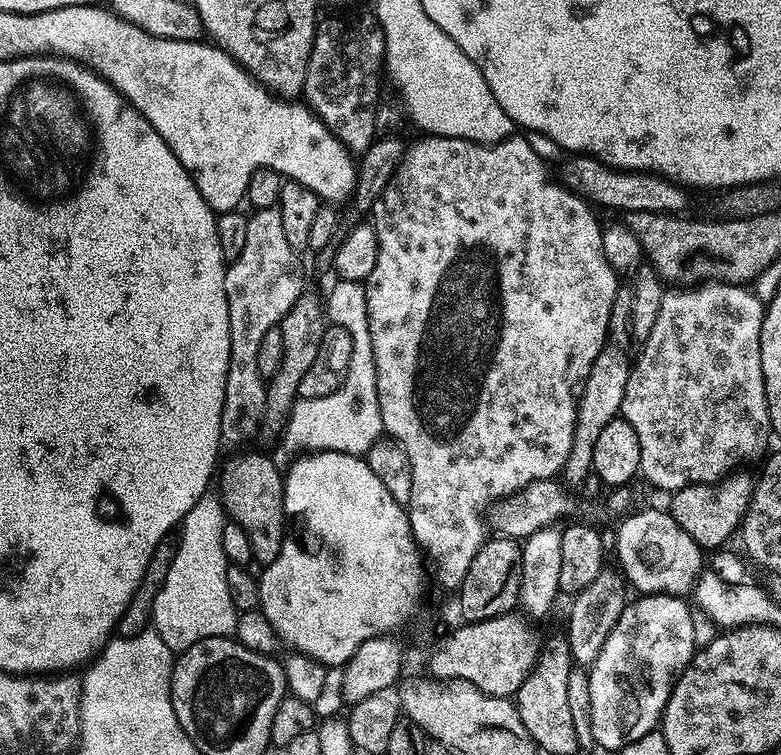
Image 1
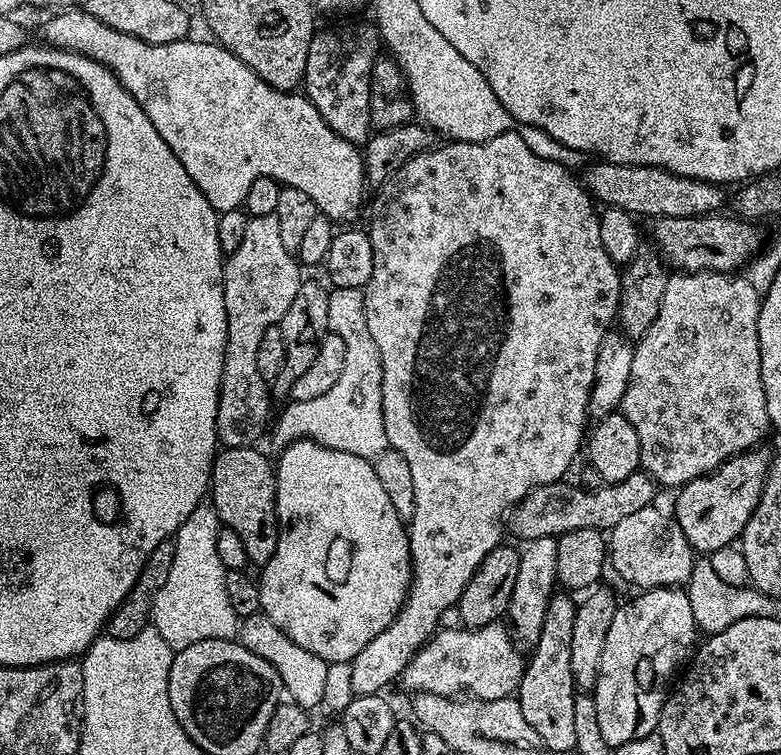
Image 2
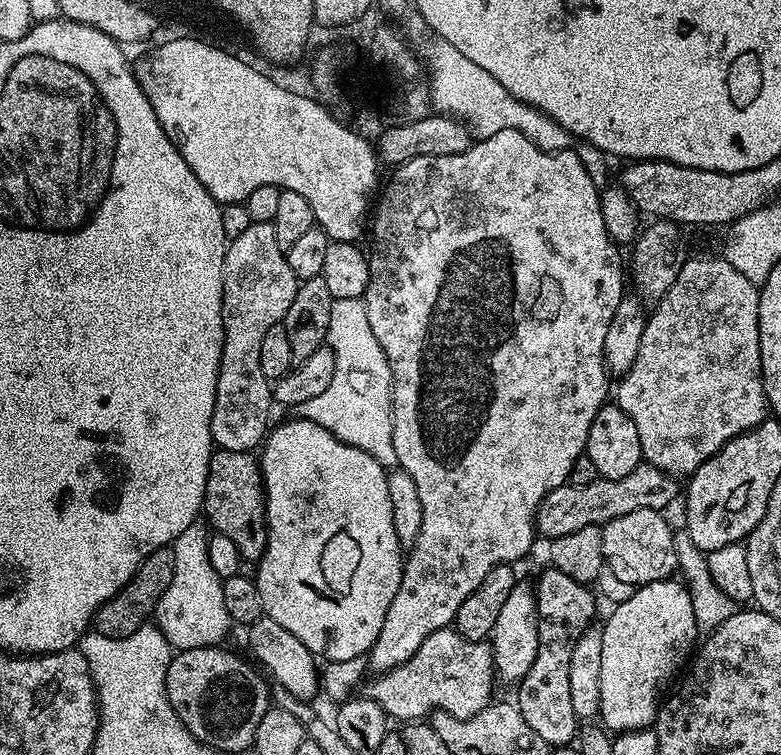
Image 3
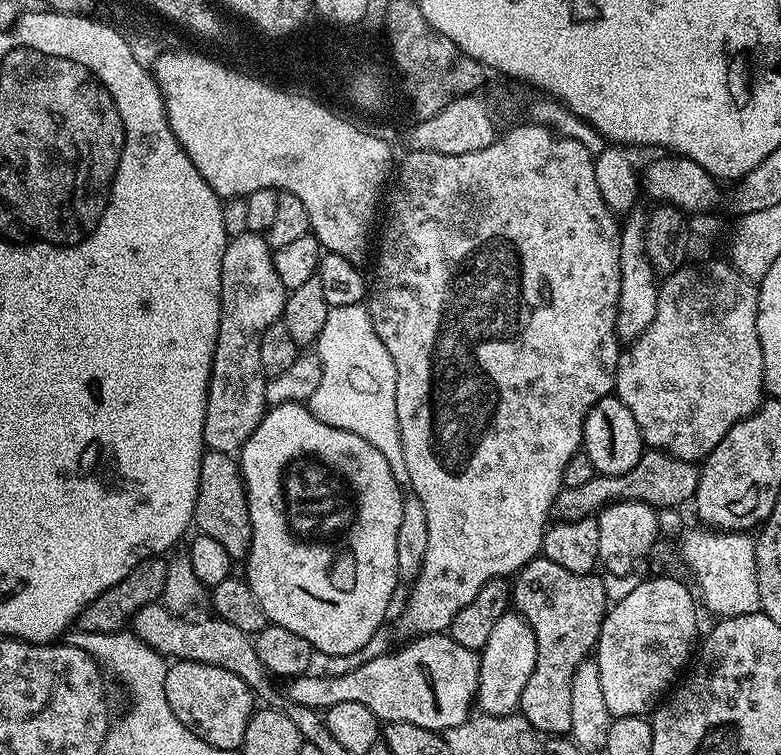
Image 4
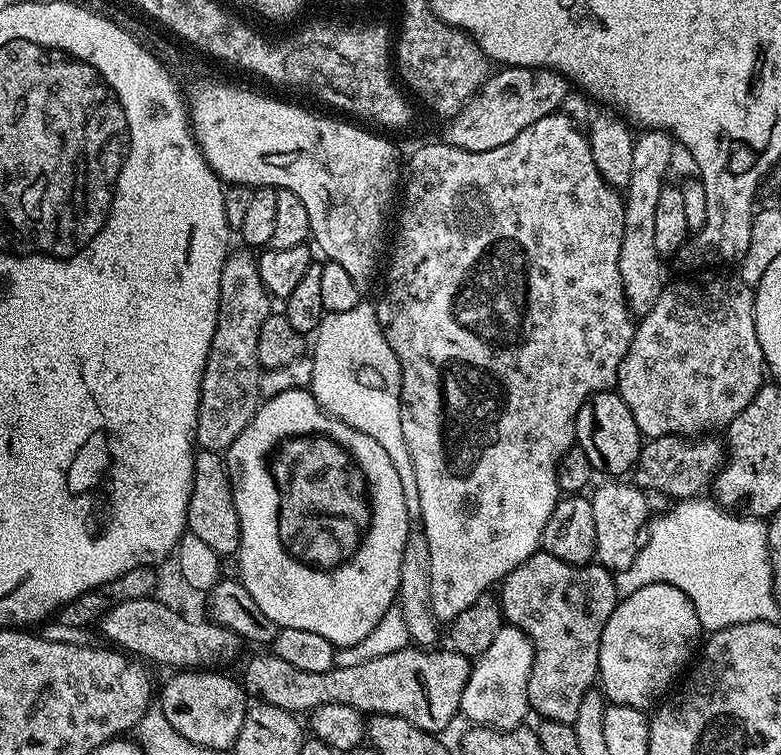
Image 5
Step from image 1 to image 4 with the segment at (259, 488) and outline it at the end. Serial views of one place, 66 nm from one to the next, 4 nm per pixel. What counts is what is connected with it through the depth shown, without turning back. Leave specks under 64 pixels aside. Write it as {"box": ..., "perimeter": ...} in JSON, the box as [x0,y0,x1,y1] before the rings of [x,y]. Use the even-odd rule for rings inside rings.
{"box":[192,451,252,560],"perimeter":[[[205,451],[200,463],[200,485],[192,518],[195,527],[200,527],[197,528],[199,535],[214,538],[233,560],[247,557],[252,541],[248,493],[240,477],[239,463],[229,453]]]}

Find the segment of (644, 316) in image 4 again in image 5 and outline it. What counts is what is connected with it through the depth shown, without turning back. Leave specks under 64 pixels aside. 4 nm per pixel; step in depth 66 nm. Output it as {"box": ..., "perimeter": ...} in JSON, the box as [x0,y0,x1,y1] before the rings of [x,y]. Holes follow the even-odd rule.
{"box":[618,130,678,318],"perimeter":[[[644,130],[633,139],[634,164],[630,166],[630,182],[622,196],[624,234],[618,254],[618,268],[622,274],[622,290],[628,311],[636,318],[643,318],[647,312],[654,310],[654,302],[658,302],[666,283],[665,261],[658,246],[654,246],[654,217],[658,207],[658,194],[666,186],[664,175],[672,164],[675,152],[678,152],[677,145],[667,132]]]}

